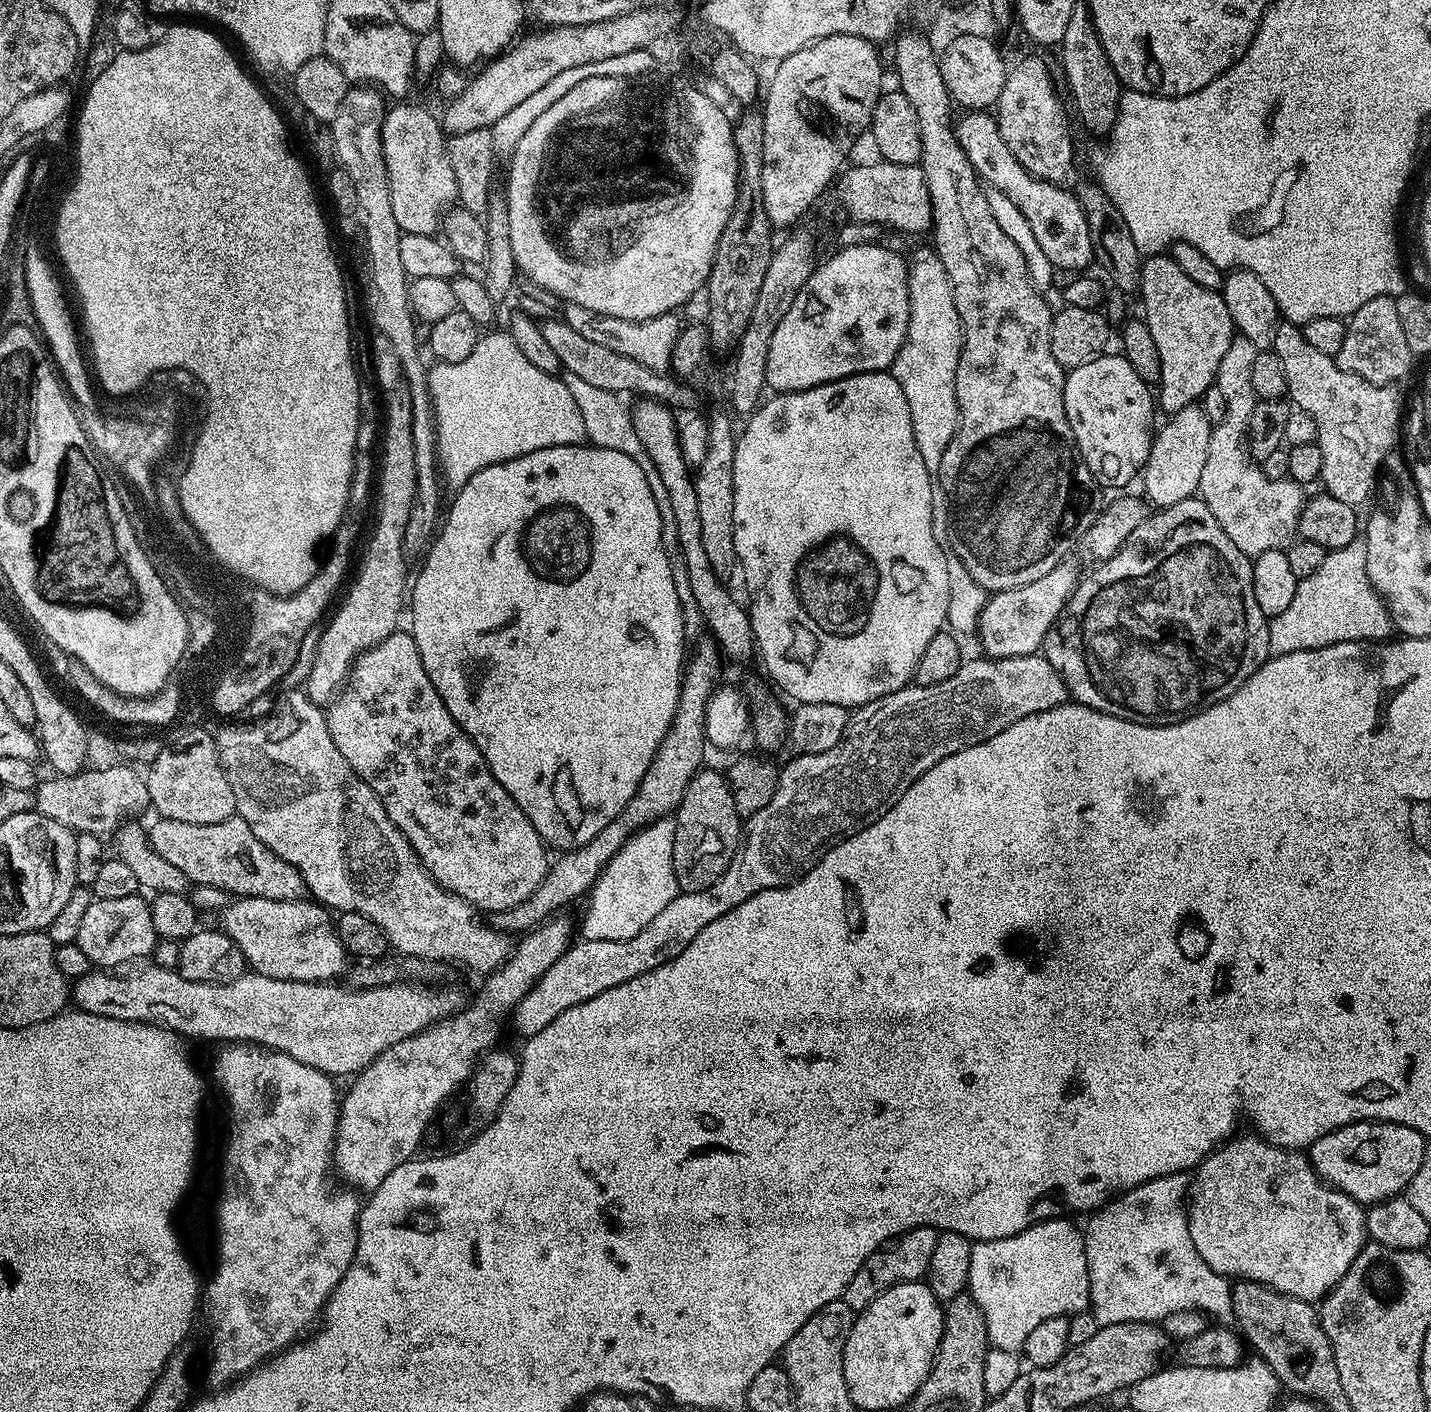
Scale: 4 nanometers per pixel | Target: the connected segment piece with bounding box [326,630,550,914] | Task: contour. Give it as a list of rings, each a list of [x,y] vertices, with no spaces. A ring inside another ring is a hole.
[[[411,631],[391,632],[382,642],[378,642],[373,648],[363,652],[352,664],[343,688],[327,705],[326,715],[330,738],[334,738],[334,746],[338,746],[338,754],[342,754],[342,758],[346,758],[346,762],[350,762],[352,769],[368,783],[370,790],[374,790],[374,794],[378,794],[382,806],[386,806],[386,814],[390,814],[390,822],[394,822],[394,826],[398,826],[400,833],[418,854],[422,866],[447,892],[452,892],[458,898],[462,898],[481,913],[495,914],[518,906],[518,902],[526,902],[526,898],[530,898],[530,894],[534,894],[534,890],[538,890],[542,878],[548,873],[550,867],[549,849],[540,839],[538,830],[534,830],[530,818],[526,818],[526,814],[522,814],[518,802],[514,802],[514,798],[510,798],[510,794],[506,794],[506,790],[500,785],[498,778],[494,778],[494,774],[482,758],[478,746],[474,746],[474,742],[460,729],[458,722],[454,722],[450,710],[446,710],[438,690],[434,690],[434,682],[430,682],[430,674],[426,674],[426,666],[422,666],[422,654],[418,654],[418,646],[414,642]]]

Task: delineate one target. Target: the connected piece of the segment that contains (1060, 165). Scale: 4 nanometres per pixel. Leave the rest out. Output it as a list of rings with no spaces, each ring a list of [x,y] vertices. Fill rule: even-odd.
[[[1028,56],[1021,64],[1012,64],[1008,69],[1008,77],[1002,86],[1002,94],[998,94],[998,102],[994,105],[994,115],[996,117],[996,125],[1002,134],[1002,142],[1006,142],[1006,146],[1010,146],[1010,154],[1014,154],[1014,158],[1022,164],[1031,176],[1037,176],[1039,180],[1051,180],[1053,182],[1064,182],[1068,176],[1068,171],[1072,168],[1072,132],[1068,129],[1068,116],[1064,113],[1064,104],[1060,101],[1060,96],[1056,93],[1056,88],[1052,85],[1052,80],[1048,77],[1048,68],[1036,56]]]

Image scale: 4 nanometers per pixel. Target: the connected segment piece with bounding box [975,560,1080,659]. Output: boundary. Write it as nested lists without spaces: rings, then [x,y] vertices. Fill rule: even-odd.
[[[1061,561],[1050,573],[1024,587],[995,592],[989,597],[975,630],[975,635],[980,636],[985,657],[1000,659],[1035,655],[1043,647],[1049,630],[1055,627],[1080,581],[1080,573],[1069,562]]]

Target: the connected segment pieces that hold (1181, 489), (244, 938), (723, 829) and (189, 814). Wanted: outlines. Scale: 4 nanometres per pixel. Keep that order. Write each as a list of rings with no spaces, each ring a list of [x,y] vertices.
[[[1199,403],[1171,413],[1165,420],[1168,421],[1161,428],[1159,425],[1152,437],[1148,461],[1142,469],[1143,499],[1156,510],[1174,506],[1174,502],[1191,500],[1199,493],[1202,466],[1206,466],[1206,454],[1210,454],[1210,438],[1214,427]]]
[[[242,896],[233,899],[228,907],[219,913],[222,929],[240,947],[247,967],[257,976],[269,976],[275,980],[297,980],[298,982],[332,982],[344,972],[350,963],[348,951],[336,933],[334,916],[329,909],[311,899],[271,900],[257,896]]]
[[[711,766],[701,768],[690,786],[686,786],[686,794],[674,813],[674,878],[680,892],[701,892],[714,886],[730,866],[741,839],[742,817],[736,809],[736,798],[728,785],[727,775],[723,771],[715,772]]]
[[[204,726],[181,727],[181,732],[169,744],[161,747],[158,758],[147,765],[146,779],[148,782],[148,803],[154,809],[157,817],[174,822],[190,822],[191,824],[217,824],[226,822],[226,818],[236,815],[234,790],[230,786],[228,776],[220,765],[220,755],[216,749],[216,737]]]

